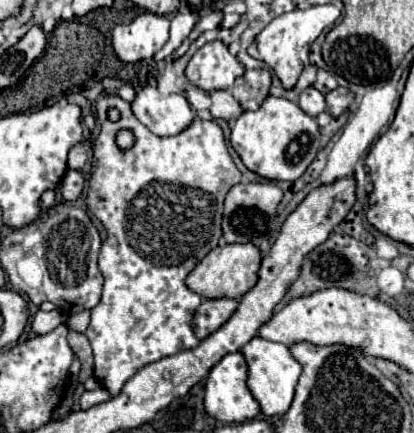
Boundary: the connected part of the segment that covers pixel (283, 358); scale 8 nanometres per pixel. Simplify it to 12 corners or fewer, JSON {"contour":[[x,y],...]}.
{"contour":[[279,342],[243,346],[247,388],[265,416],[285,414],[301,374]]}

